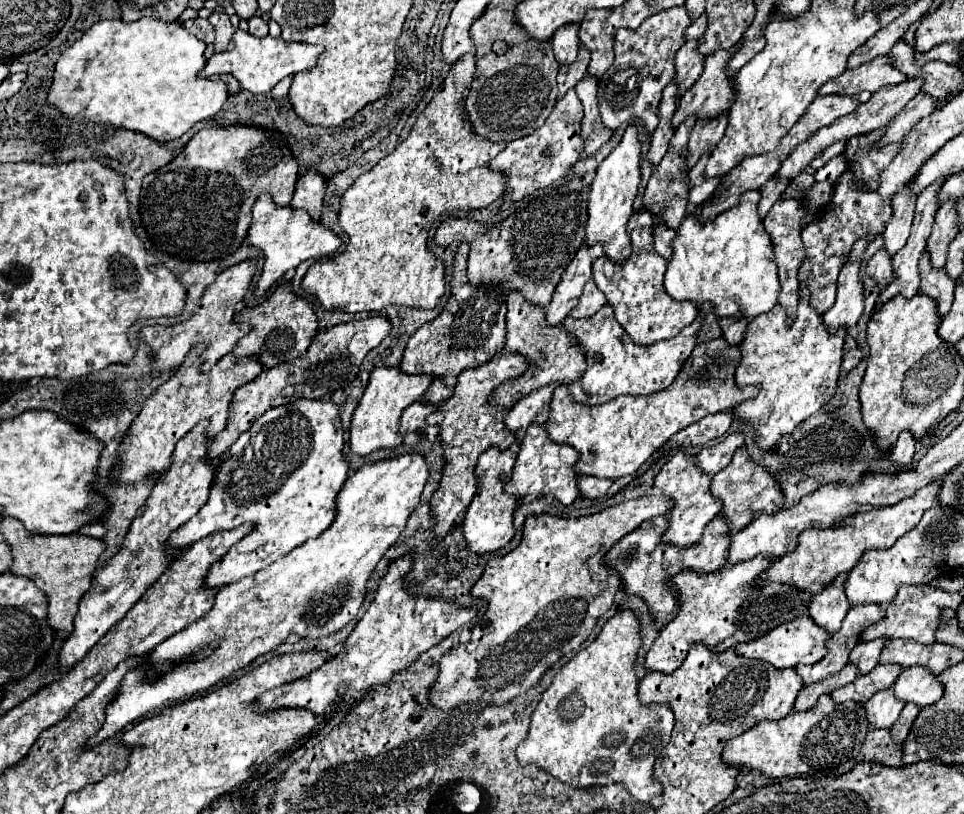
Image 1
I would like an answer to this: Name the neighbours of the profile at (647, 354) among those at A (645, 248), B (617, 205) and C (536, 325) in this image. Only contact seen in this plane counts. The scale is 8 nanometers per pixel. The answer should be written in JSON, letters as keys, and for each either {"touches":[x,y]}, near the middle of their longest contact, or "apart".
{"A":{"touches":[640,344]},"B":"apart","C":{"touches":[579,348]}}

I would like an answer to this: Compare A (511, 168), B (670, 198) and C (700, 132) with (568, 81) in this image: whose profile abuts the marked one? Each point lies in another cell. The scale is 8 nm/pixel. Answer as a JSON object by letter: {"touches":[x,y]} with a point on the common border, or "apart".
{"A":{"touches":[565,93]},"B":"apart","C":"apart"}

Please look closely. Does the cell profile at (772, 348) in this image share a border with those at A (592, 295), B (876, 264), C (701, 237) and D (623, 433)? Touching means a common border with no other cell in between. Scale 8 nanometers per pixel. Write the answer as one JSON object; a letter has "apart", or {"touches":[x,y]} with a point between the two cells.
{"A":"apart","B":"apart","C":{"touches":[763,313]},"D":{"touches":[744,386]}}

